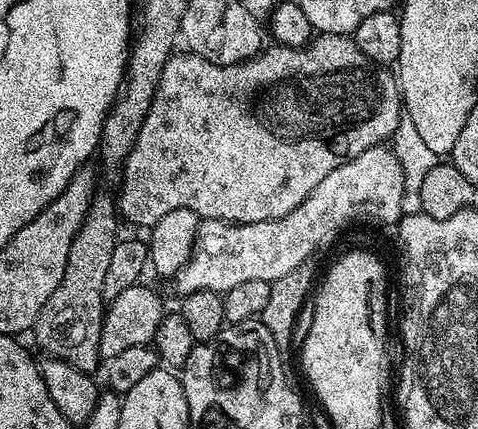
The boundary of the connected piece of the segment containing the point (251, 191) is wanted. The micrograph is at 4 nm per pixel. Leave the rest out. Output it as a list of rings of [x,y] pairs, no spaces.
[[[317,34],[298,50],[276,44],[270,47],[270,50],[269,47],[262,49],[261,53],[246,62],[226,66],[215,64],[202,54],[174,52],[169,55],[143,128],[139,128],[139,136],[123,164],[123,173],[120,175],[122,178],[119,214],[124,221],[126,218],[137,226],[152,228],[156,222],[163,220],[163,216],[167,216],[167,212],[175,212],[175,208],[187,208],[195,212],[198,219],[221,218],[224,222],[266,222],[282,218],[287,216],[287,212],[299,208],[299,204],[303,204],[307,196],[311,196],[323,176],[335,172],[335,168],[339,168],[350,158],[359,156],[359,152],[367,152],[367,148],[380,146],[392,139],[403,113],[401,87],[397,85],[397,75],[392,69],[367,60],[367,56],[363,56],[363,52],[359,52],[359,48],[353,43],[352,37],[344,34]]]

